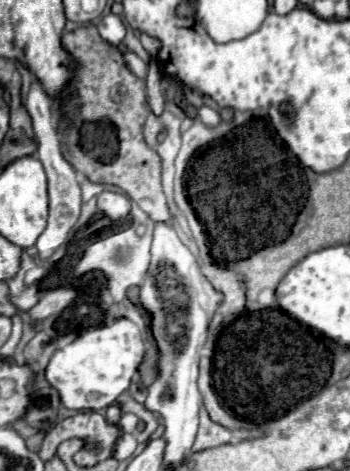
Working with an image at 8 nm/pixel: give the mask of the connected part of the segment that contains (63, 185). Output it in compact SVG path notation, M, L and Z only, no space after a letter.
M32 82L30 86L30 94L28 94L28 100L26 100L26 110L32 118L32 128L34 128L34 134L36 134L36 142L38 142L38 150L36 150L36 156L38 160L44 164L44 170L46 170L46 176L48 176L48 198L50 198L50 216L48 216L48 226L46 230L42 232L42 236L38 238L36 242L36 248L40 252L40 260L42 264L52 256L52 252L66 240L68 232L74 228L78 216L80 216L80 206L82 206L82 200L80 200L80 186L78 186L78 176L76 176L76 170L72 168L72 164L62 156L62 150L60 150L60 132L58 132L58 126L56 126L56 118L52 114L52 102L50 98L46 96L44 88L38 84L38 82Z

